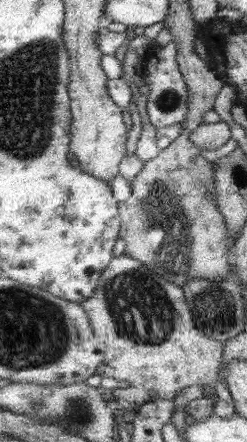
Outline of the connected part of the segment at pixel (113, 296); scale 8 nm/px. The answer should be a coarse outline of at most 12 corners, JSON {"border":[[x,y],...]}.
{"border":[[126,254],[82,303],[120,408],[221,380],[225,343]]}

